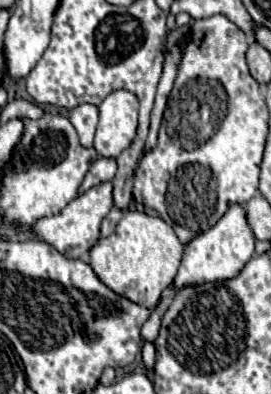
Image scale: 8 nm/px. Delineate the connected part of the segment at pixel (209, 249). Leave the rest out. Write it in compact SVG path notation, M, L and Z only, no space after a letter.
M231 204L223 218L211 230L199 234L191 244L185 246L185 256L175 278L175 288L179 290L179 286L189 286L191 282L215 282L235 278L235 274L239 274L239 270L243 270L243 266L253 256L253 246L255 236L247 222L247 212L243 204Z

